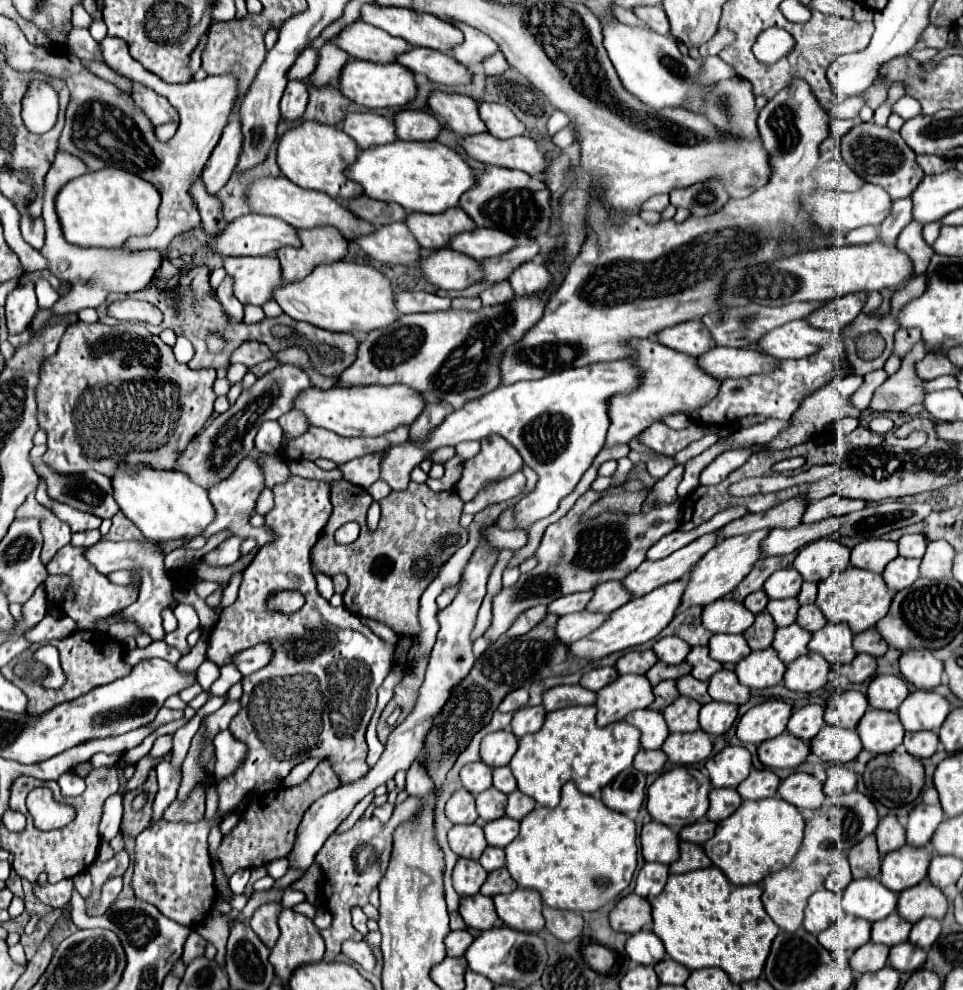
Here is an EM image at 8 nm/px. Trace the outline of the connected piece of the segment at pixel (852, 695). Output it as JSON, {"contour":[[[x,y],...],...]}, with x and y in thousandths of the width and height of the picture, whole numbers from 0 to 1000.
{"contour":[[[877,697],[861,705],[857,729],[871,735],[888,735],[900,717],[900,703],[890,697]]]}

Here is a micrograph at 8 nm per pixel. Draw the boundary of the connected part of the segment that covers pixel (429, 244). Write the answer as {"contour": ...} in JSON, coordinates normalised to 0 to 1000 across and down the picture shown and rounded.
{"contour":[[[468,210],[460,216],[431,214],[423,218],[423,228],[441,253],[464,251],[470,238],[495,230],[495,226],[479,210]]]}

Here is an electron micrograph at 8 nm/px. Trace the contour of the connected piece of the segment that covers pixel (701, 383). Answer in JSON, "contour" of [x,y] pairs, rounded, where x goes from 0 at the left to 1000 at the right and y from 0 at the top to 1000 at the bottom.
{"contour":[[[657,343],[657,364],[661,364],[661,372],[666,374],[666,388],[659,396],[651,400],[639,400],[632,406],[632,438],[630,438],[630,453],[639,448],[651,448],[655,442],[670,436],[678,426],[688,424],[695,418],[707,416],[715,418],[732,406],[738,406],[738,402],[745,400],[745,394],[749,390],[749,384],[732,378],[732,374],[726,372],[724,362],[713,360],[709,356],[697,354],[682,343]]]}

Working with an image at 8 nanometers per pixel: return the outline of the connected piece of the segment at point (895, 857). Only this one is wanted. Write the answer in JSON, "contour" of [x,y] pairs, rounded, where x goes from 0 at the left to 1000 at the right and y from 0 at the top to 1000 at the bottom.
{"contour":[[[940,853],[936,859],[927,859],[917,867],[913,889],[919,897],[936,901],[963,887],[965,871],[967,859],[963,855],[950,857]]]}

